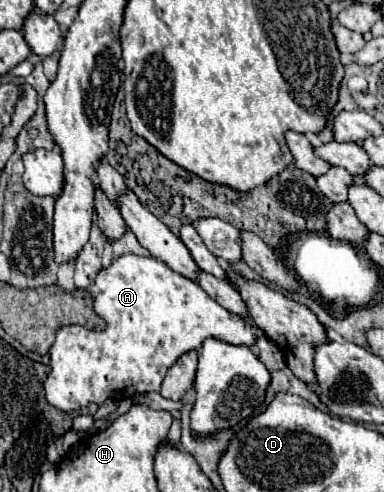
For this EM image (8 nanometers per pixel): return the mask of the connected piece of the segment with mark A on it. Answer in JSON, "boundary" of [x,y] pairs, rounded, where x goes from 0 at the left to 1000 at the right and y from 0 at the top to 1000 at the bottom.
{"boundary":[[[320,518],[299,526],[273,551],[263,551],[237,583],[237,600],[247,608],[247,632],[279,652],[279,669],[237,673],[221,665],[180,665],[154,669],[133,722],[133,758],[122,762],[112,787],[122,815],[159,835],[206,835],[232,819],[263,823],[273,811],[310,815],[315,807],[346,807],[352,799],[414,795],[419,774],[435,750],[487,713],[518,709],[539,685],[560,685],[570,693],[602,701],[643,701],[654,705],[685,677],[659,652],[633,648],[586,624],[576,624],[560,608],[549,608],[508,571],[456,555],[424,530],[404,522],[362,522],[362,518]]]}

